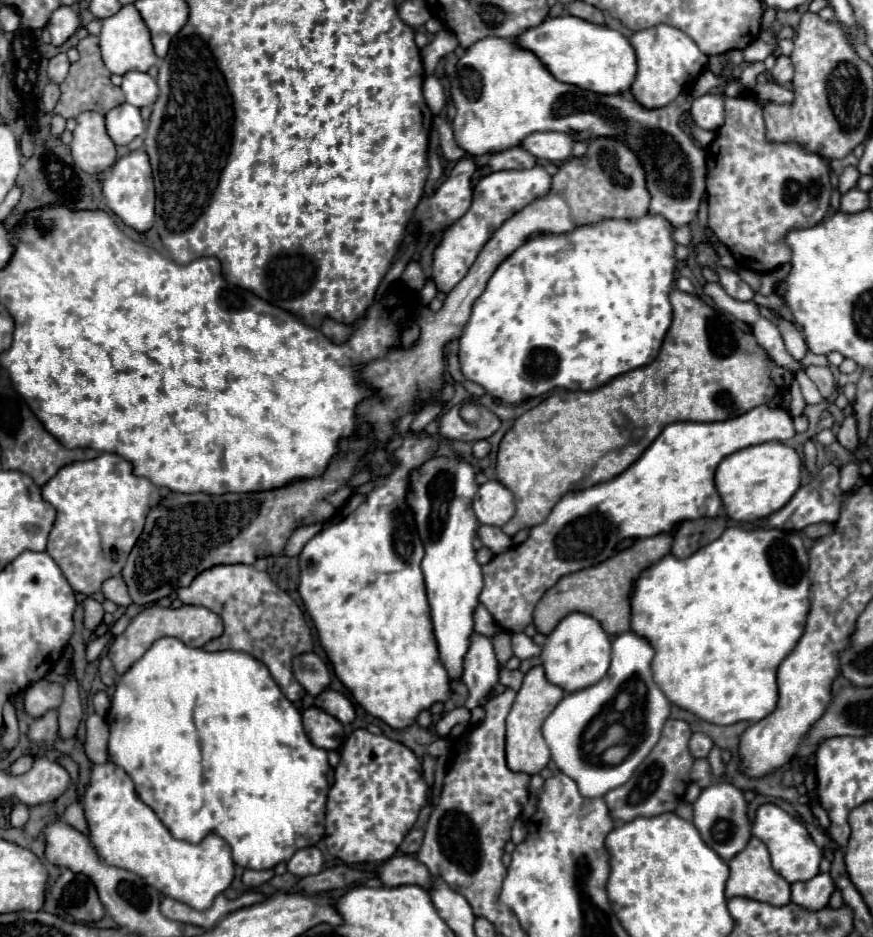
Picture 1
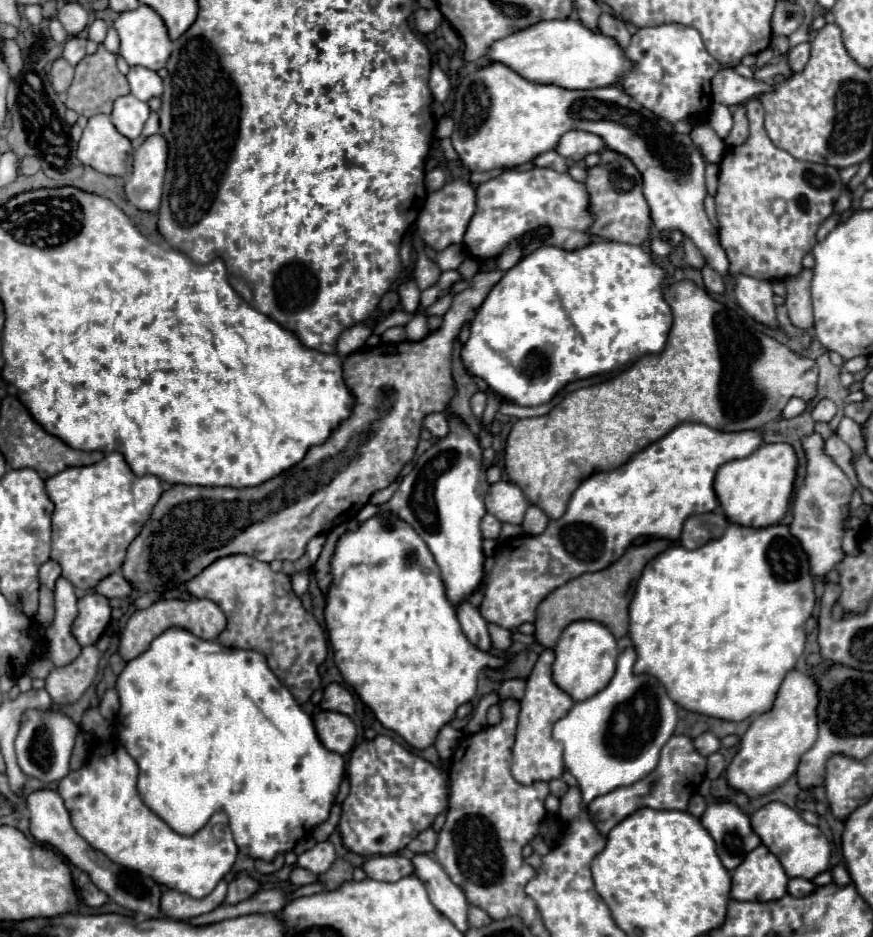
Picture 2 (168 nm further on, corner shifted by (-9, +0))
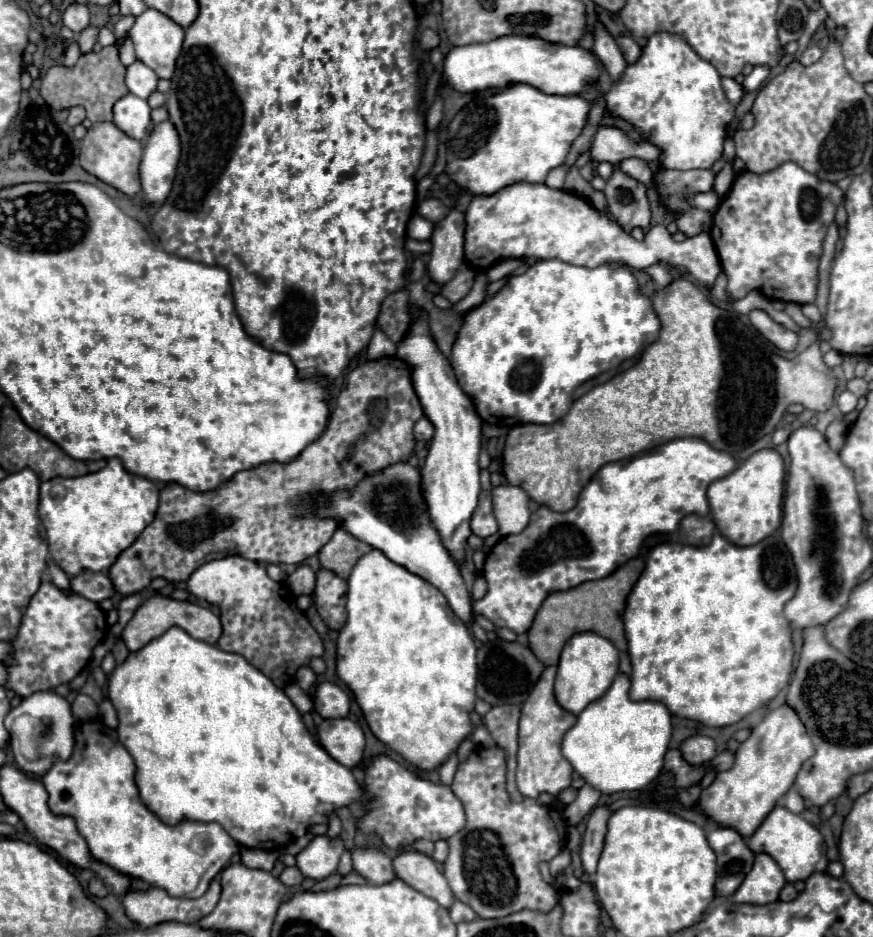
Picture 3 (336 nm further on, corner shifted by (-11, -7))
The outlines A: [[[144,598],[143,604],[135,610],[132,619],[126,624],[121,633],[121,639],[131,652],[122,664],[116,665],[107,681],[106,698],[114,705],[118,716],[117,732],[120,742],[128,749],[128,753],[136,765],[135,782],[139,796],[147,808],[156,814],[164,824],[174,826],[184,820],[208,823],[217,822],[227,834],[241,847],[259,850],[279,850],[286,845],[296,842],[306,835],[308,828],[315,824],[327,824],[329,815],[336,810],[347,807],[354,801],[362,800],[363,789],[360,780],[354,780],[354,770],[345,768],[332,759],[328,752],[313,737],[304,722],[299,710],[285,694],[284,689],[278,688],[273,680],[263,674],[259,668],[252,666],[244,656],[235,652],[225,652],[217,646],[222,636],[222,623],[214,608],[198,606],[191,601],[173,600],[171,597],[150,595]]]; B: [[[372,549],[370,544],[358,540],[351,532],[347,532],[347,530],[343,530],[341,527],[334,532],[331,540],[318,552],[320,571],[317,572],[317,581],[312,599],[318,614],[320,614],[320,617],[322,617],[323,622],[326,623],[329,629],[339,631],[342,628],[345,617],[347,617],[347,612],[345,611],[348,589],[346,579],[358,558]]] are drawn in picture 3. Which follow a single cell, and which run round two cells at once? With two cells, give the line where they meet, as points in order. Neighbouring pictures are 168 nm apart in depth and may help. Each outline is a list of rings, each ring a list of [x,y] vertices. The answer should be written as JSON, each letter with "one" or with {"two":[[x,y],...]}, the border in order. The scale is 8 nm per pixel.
{"A":{"two":[[216,645],[205,643],[193,637],[181,627],[172,626],[131,653]]},"B":{"two":[[320,570],[331,571],[345,579]]}}

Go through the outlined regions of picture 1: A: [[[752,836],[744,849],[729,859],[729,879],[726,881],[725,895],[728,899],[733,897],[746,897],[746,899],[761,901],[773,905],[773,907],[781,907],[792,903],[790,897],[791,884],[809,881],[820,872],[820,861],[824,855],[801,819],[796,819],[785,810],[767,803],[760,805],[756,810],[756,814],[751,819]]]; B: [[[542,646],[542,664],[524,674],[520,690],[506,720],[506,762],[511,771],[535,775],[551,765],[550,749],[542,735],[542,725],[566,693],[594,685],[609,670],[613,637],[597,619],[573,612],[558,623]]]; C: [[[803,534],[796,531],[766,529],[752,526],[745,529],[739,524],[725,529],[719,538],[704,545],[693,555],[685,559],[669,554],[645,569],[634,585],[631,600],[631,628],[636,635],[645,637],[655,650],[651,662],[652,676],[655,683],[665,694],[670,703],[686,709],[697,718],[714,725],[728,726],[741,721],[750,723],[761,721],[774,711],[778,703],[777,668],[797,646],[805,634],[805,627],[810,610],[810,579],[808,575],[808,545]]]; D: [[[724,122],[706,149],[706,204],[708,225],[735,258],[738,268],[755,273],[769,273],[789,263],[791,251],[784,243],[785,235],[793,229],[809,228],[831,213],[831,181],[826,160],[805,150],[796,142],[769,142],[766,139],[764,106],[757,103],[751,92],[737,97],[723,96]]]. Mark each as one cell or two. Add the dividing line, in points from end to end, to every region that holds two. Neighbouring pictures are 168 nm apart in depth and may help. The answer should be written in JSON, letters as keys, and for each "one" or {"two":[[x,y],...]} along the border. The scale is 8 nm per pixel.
{"A":{"two":[[752,836],[756,836],[766,846],[772,868],[790,884]]},"B":{"two":[[542,664],[541,666],[546,678],[565,693]]},"C":"one","D":"one"}

